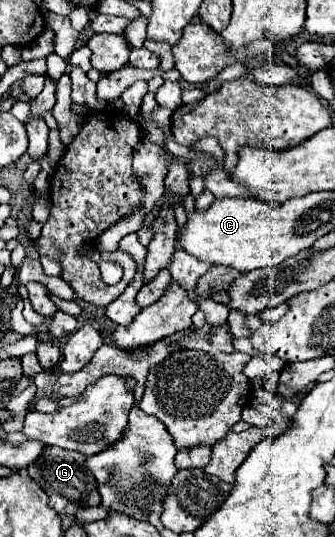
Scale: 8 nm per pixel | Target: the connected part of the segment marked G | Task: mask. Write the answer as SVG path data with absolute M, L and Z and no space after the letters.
M53 445L45 447L45 453L41 459L37 459L29 469L29 477L35 479L49 495L49 505L61 515L61 517L75 517L79 509L101 505L101 493L97 489L97 481L93 473L85 467L85 457L77 451L59 449Z

